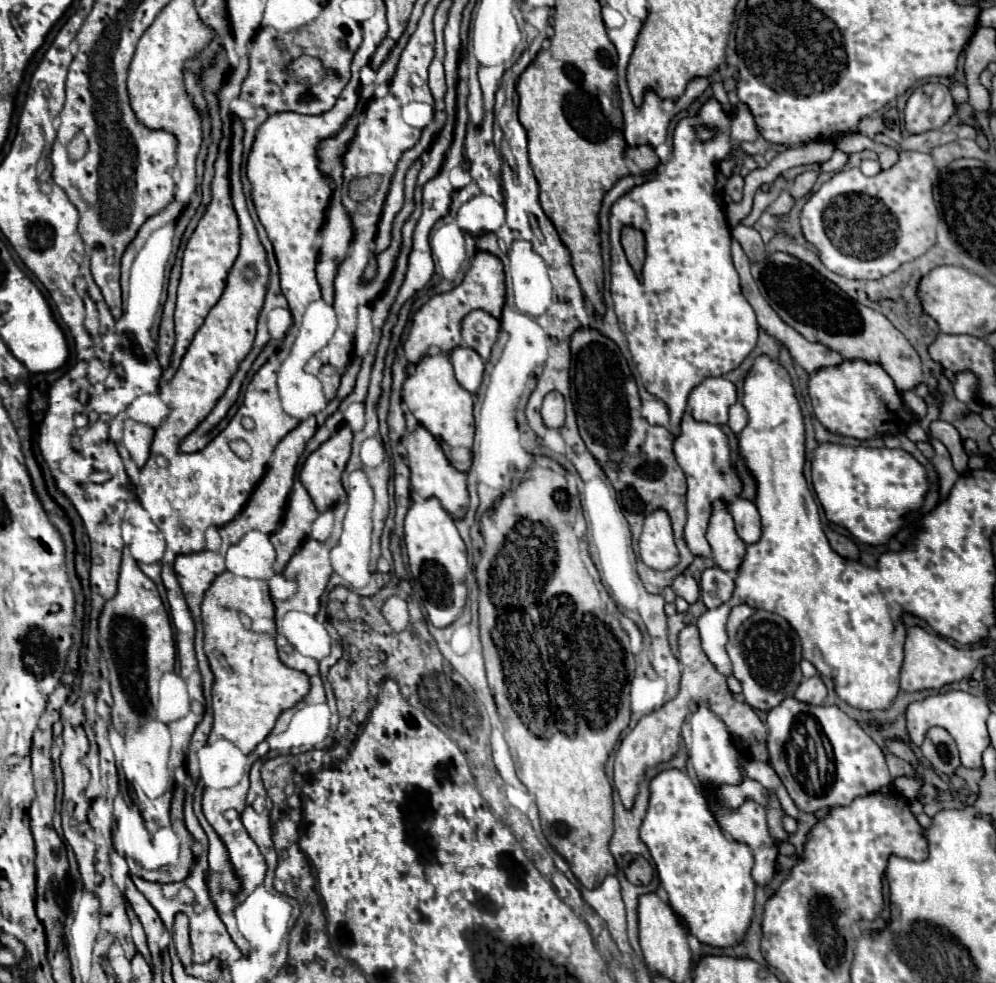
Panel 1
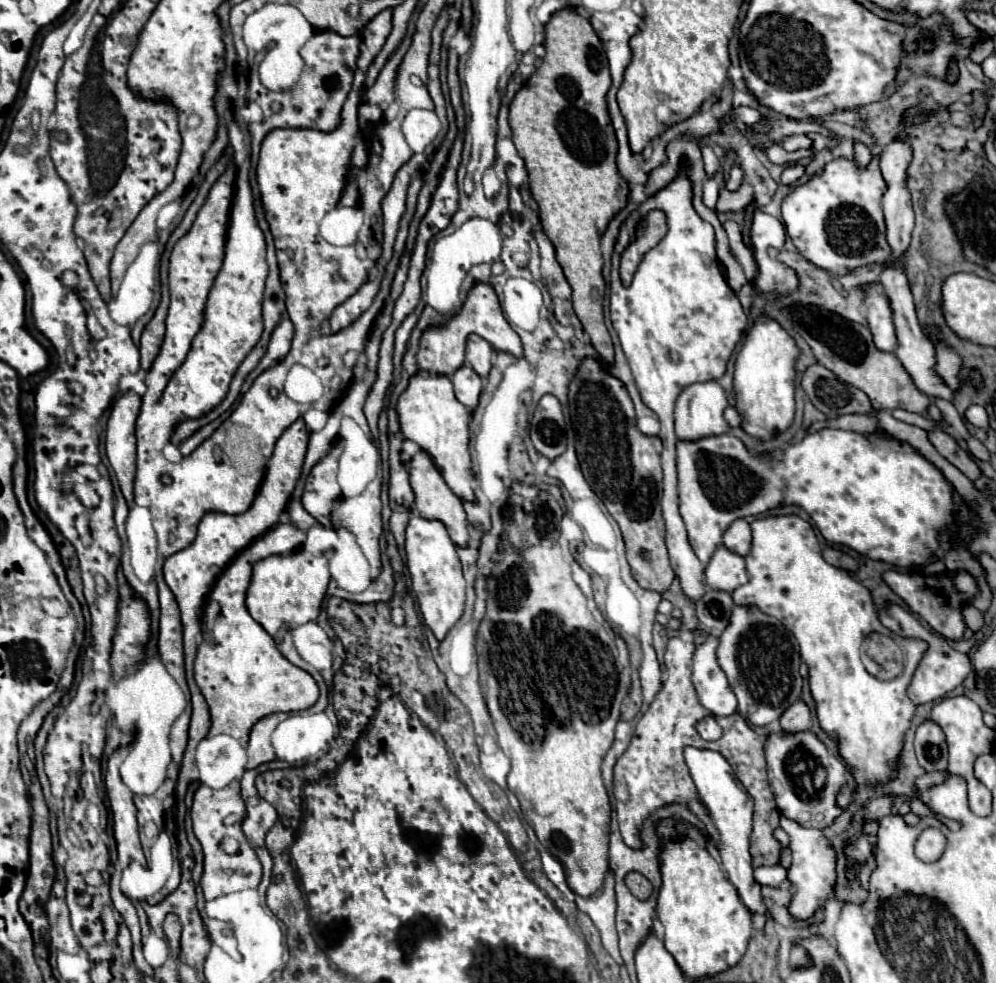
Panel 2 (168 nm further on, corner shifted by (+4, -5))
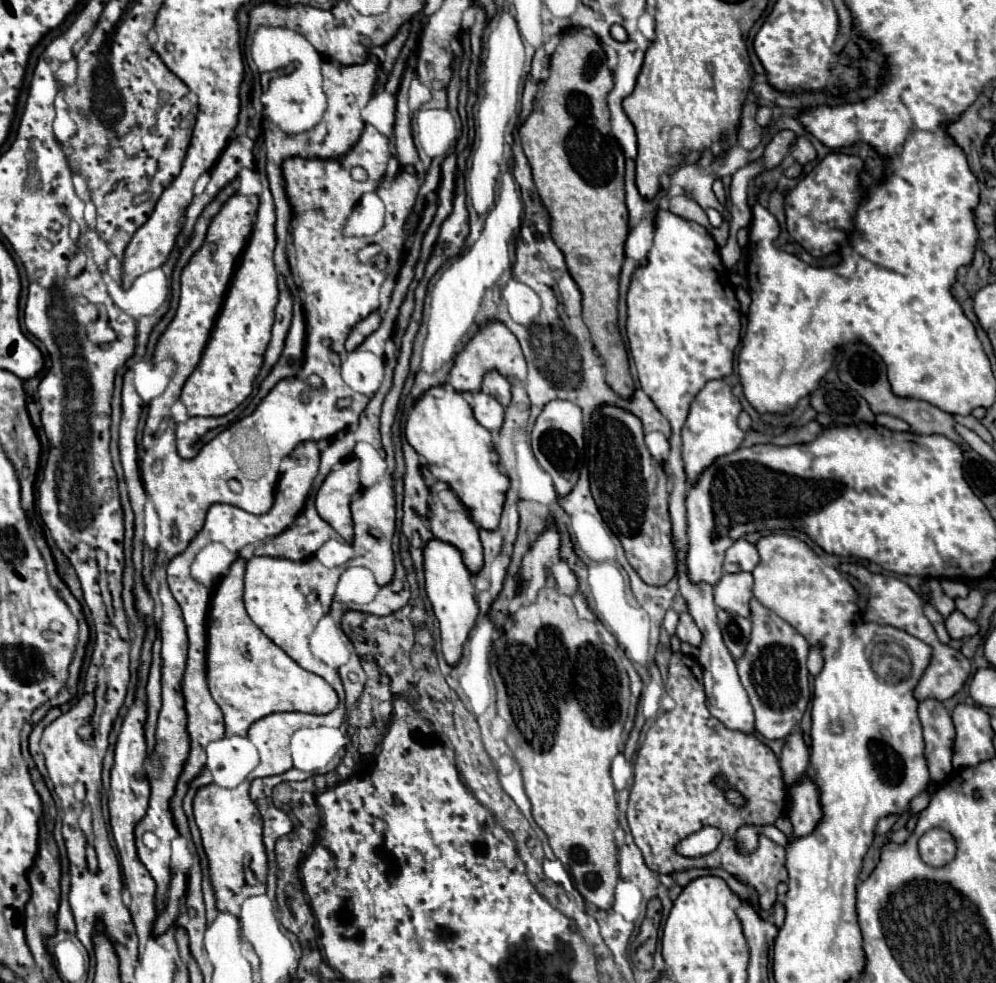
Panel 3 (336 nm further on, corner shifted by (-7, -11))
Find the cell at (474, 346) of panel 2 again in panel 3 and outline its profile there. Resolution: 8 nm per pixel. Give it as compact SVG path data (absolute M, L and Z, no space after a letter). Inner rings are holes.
M495 369L487 371L487 375L483 379L483 391L489 393L489 395L493 395L503 407L507 407L509 401L511 401L511 383L509 383L507 377L503 377Z

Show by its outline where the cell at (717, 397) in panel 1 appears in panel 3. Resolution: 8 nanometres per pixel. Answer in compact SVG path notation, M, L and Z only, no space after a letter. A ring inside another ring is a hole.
M709 381L693 399L689 417L683 425L683 461L685 461L685 471L687 479L695 481L697 475L713 463L713 459L721 455L729 455L735 449L741 447L745 439L745 431L737 427L737 417L741 413L741 403L733 395L731 387L725 385L723 381Z

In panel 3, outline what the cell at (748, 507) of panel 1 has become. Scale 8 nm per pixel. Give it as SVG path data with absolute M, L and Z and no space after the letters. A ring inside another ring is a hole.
M737 539L725 553L723 569L729 573L735 571L753 571L759 563L759 551L747 539Z

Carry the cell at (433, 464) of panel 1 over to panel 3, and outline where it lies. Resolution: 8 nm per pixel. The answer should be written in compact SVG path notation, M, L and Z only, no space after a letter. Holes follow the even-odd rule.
M437 481L431 487L431 531L437 539L455 545L461 555L463 555L463 563L467 565L467 569L471 573L477 573L483 567L483 547L479 541L479 527L473 523L469 509L461 503L461 499L451 491L451 487L443 481Z

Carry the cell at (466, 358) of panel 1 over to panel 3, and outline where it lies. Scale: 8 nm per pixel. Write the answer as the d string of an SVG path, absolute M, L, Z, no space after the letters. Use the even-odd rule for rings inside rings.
M475 391L473 393L473 415L475 419L485 427L489 429L491 433L497 433L501 423L503 423L503 405L497 403L497 399L493 399L491 395L483 393L483 391Z

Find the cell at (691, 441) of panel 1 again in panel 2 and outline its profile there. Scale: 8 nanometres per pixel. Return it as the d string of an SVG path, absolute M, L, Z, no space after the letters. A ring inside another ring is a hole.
M820 429L812 435L806 435L800 443L794 443L794 445L788 445L786 449L776 449L772 453L762 453L762 455L756 455L752 451L748 451L744 447L744 443L734 437L734 435L720 435L720 437L706 437L706 439L700 439L700 441L678 441L678 495L680 495L680 515L684 519L684 525L686 525L686 531L688 531L688 541L690 541L690 547L694 549L696 557L706 565L710 561L710 557L714 555L716 547L722 543L722 535L724 531L730 527L732 521L736 519L744 519L744 517L750 517L750 515L758 515L758 513L764 513L768 509L774 509L774 507L780 507L780 505L786 505L790 501L790 505L796 505L800 509L804 509L810 519L816 523L818 531L822 533L822 537L830 543L840 543L840 545L848 545L852 547L854 551L870 557L870 559L878 559L878 561L884 561L884 563L890 563L890 565L896 565L896 567L902 567L902 569L908 569L912 565L922 565L930 559L930 555L938 549L938 535L944 533L944 531L950 531L956 523L958 523L958 509L954 505L954 497L952 497L952 491L954 487L950 485L950 481L944 477L944 473L934 465L930 463L922 453L918 453L918 449L914 449L910 443L906 441L898 441L896 437L890 437L888 433L868 433L868 435L862 435L862 433L854 433L854 431L844 431L844 429Z

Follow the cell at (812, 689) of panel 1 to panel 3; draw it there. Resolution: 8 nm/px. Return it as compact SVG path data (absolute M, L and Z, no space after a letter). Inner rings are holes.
M793 731L785 739L785 747L781 753L781 769L785 771L785 783L791 785L801 779L803 773L809 769L809 747L805 745L803 733Z

